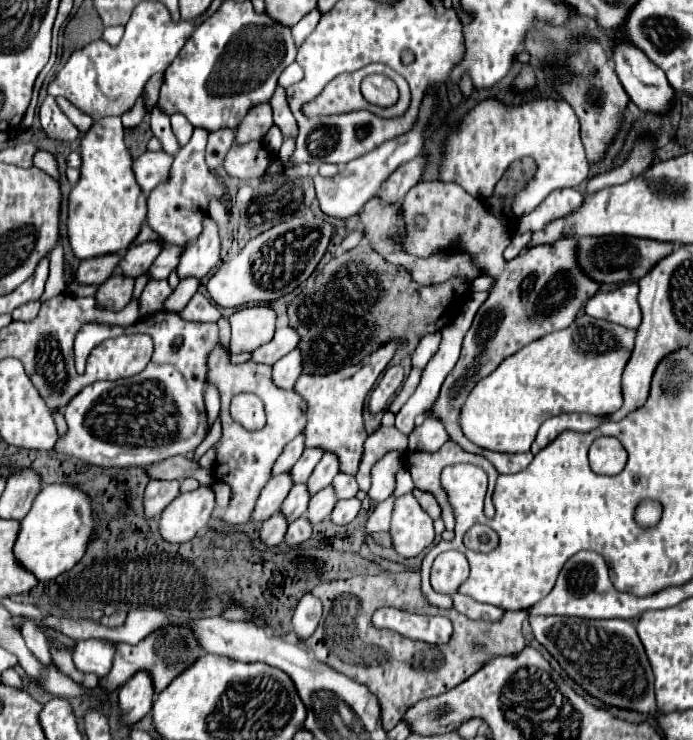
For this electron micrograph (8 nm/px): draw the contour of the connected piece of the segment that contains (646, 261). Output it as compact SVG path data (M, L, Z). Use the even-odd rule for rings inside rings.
M622 235L582 237L582 241L578 241L578 261L582 269L600 283L626 283L642 279L658 261L662 261L674 249L676 249L674 243L650 241L638 237L622 237Z

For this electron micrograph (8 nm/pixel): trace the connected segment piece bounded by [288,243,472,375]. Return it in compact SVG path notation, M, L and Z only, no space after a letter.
M360 243L330 259L288 307L290 327L300 333L298 347L304 355L304 373L326 375L346 365L356 365L394 337L402 337L406 343L398 349L390 365L402 365L408 373L412 351L420 339L454 321L470 293L468 279L458 277L422 287L410 279L410 271L390 267L370 243Z

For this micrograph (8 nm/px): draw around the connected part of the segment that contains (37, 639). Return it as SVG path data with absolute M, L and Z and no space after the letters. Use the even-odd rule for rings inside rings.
M22 621L22 625L20 625L20 631L22 631L22 635L24 635L24 639L26 639L26 645L28 645L28 649L34 653L34 655L38 655L38 659L42 661L42 663L50 663L50 649L48 649L48 645L46 645L46 637L44 637L44 633L32 623L32 621Z

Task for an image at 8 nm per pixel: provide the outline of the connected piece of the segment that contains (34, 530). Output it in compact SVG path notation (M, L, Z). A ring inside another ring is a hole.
M66 483L44 485L38 493L30 513L20 521L20 533L14 543L14 555L32 571L38 581L50 581L64 571L70 571L88 549L94 535L94 511L88 495L82 495L78 487L66 487Z

